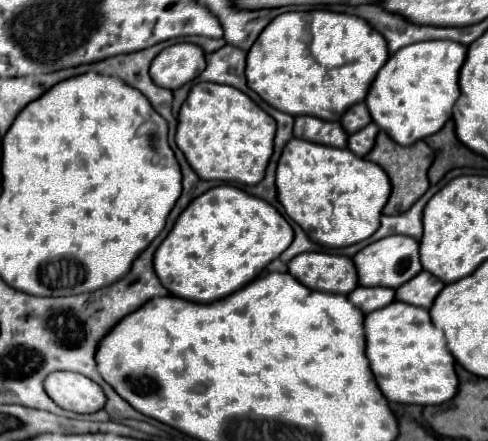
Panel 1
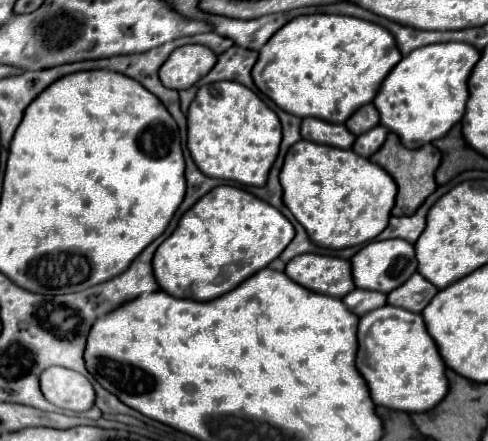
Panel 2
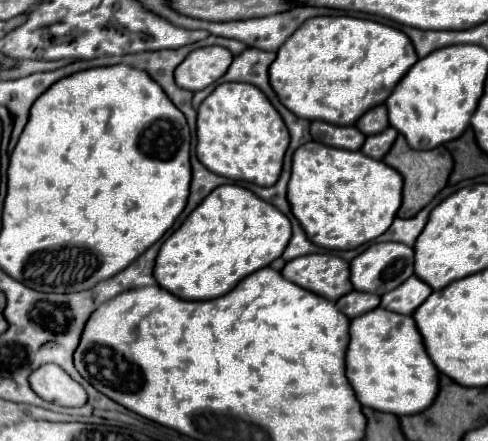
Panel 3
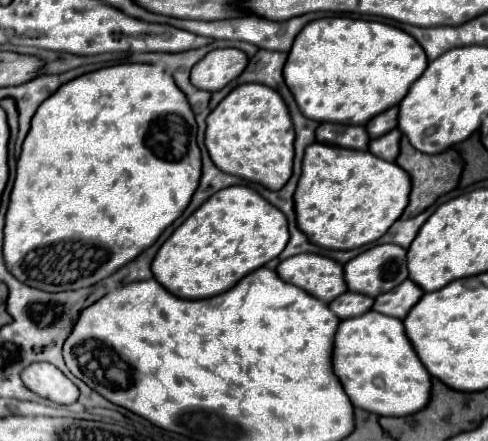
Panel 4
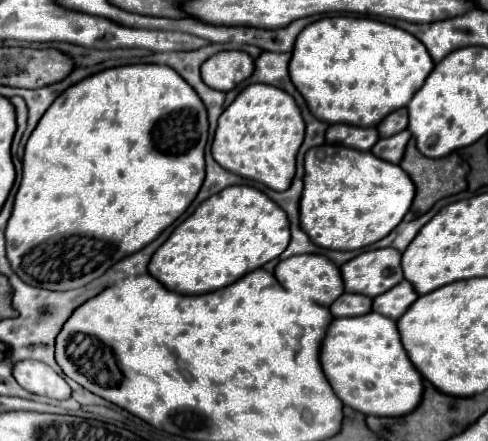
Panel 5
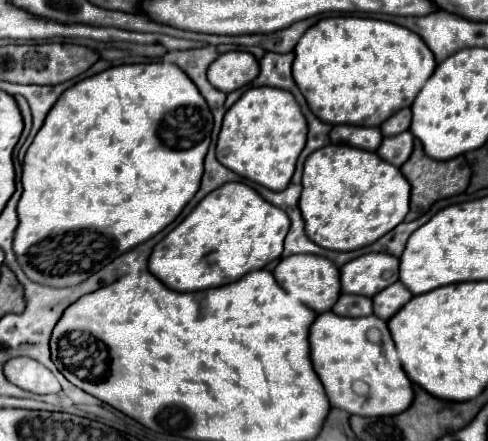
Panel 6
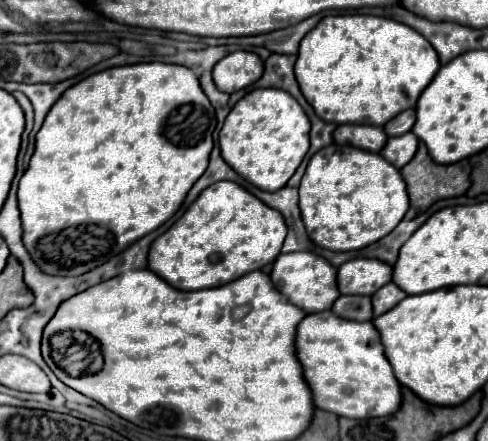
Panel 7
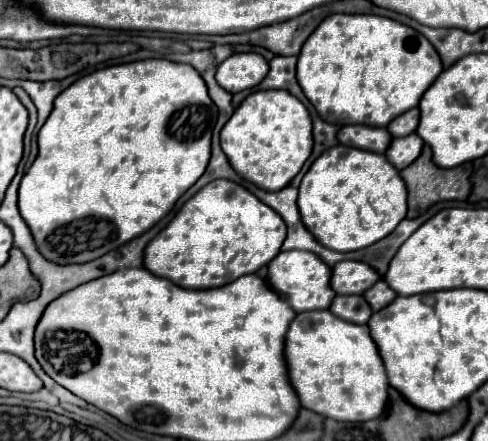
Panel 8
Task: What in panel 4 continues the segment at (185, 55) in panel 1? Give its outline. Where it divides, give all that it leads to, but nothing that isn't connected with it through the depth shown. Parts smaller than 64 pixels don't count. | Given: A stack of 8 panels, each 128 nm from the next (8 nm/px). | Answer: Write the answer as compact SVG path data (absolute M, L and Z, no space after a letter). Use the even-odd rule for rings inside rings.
M236 48L212 50L196 68L192 68L192 84L200 90L222 90L226 84L236 80L248 64L248 56Z

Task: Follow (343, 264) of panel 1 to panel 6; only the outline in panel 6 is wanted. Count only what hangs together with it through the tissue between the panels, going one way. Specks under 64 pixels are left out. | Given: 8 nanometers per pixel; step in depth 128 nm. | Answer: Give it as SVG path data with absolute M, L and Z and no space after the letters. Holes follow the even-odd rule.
M292 254L288 258L282 258L280 264L274 268L274 278L276 282L296 300L312 308L314 312L328 312L338 296L340 296L340 272L338 268L322 256L316 254Z

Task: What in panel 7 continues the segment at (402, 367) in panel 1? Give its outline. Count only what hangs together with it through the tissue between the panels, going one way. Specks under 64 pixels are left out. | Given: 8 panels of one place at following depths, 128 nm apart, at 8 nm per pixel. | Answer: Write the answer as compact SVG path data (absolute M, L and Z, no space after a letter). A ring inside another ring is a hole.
M330 310L302 318L296 330L296 356L316 408L354 420L390 416L398 410L400 384L378 336L372 322L344 320Z

